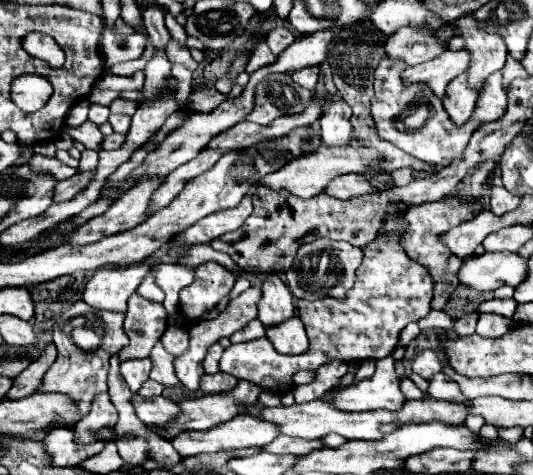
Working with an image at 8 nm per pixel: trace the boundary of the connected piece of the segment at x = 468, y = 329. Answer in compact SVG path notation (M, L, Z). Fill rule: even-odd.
M472 312L458 319L453 327L453 331L460 336L472 335L475 332L476 323L479 313Z

